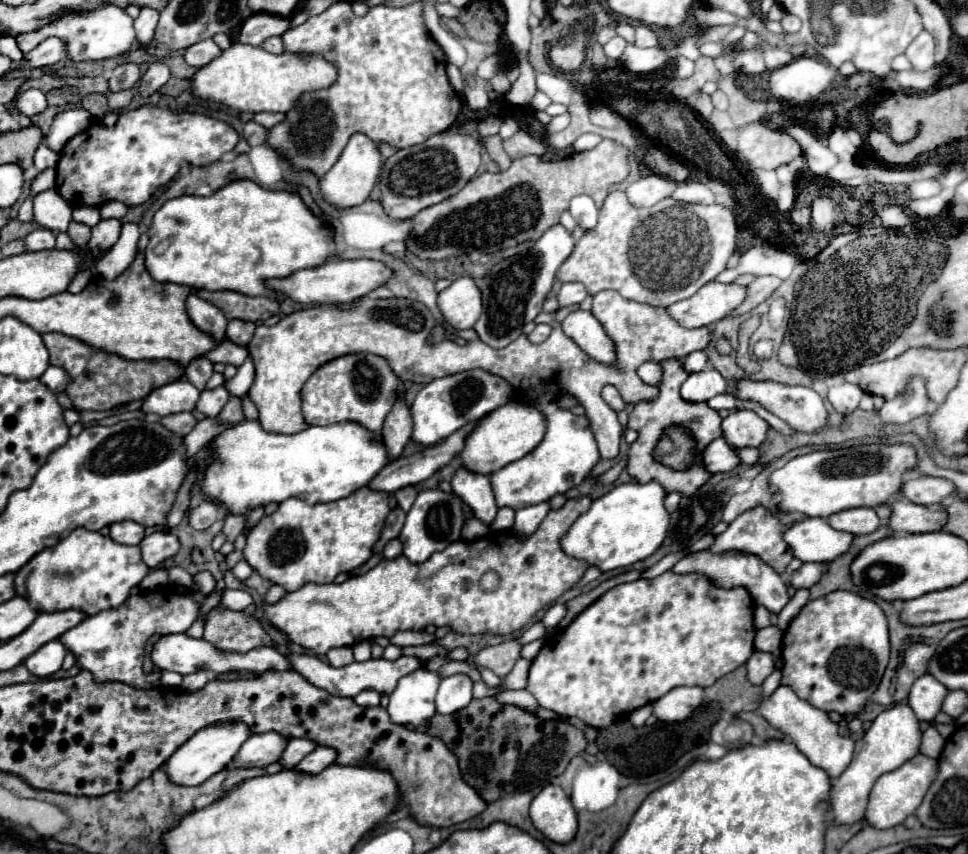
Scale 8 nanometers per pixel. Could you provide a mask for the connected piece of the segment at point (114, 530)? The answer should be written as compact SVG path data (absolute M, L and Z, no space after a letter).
M118 522L110 526L110 538L118 544L140 544L144 538L144 526L136 522Z

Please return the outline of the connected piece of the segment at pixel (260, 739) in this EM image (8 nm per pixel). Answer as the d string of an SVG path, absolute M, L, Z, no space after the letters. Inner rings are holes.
M276 732L252 734L232 758L230 766L234 768L264 768L272 762L278 762L282 748L286 748L288 740L282 740Z

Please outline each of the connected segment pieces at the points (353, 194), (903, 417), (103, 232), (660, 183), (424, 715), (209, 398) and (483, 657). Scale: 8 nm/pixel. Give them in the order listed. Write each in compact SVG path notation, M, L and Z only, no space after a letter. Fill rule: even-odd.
M354 134L348 142L348 146L344 148L342 156L338 158L338 162L330 168L330 172L326 172L320 178L320 192L322 198L334 206L334 208L350 208L350 206L360 206L362 202L368 200L374 184L378 182L380 176L380 168L382 168L382 160L380 160L380 152L378 146L364 134Z
M914 376L914 380L910 382L910 388L902 396L884 402L884 406L878 410L878 416L882 418L884 424L906 424L922 414L928 414L932 408L934 406L926 398L922 380Z
M100 220L92 228L92 238L90 238L88 246L86 246L88 254L92 258L96 258L100 252L110 250L116 244L118 236L120 236L120 228L122 228L122 224L118 220Z
M652 174L652 176L640 178L638 182L630 184L626 188L626 196L634 206L644 208L644 206L654 206L656 202L668 198L676 186L678 186L678 182Z
M420 668L398 680L396 690L390 694L388 714L394 724L420 726L434 716L434 692L438 690L440 676L428 668Z
M218 386L218 388L214 388L214 390L204 390L204 392L200 394L200 400L198 400L198 404L196 404L196 410L202 412L204 416L214 418L214 416L220 414L220 410L222 410L224 404L228 402L228 398L230 398L230 394L228 394L228 390L226 390L224 386Z
M508 640L508 642L502 642L498 646L488 646L488 648L482 648L476 656L474 656L474 664L478 668L488 668L492 670L494 674L498 676L506 676L516 660L520 658L520 644L516 640Z

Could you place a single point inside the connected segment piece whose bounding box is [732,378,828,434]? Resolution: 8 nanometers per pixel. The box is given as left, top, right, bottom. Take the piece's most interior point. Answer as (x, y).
(802, 408)

